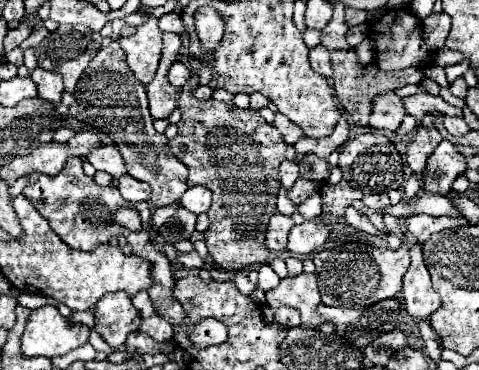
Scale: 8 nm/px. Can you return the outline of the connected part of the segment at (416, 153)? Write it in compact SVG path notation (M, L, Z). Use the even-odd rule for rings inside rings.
M424 125L418 127L418 131L412 133L410 145L408 145L408 165L414 173L422 173L426 167L426 159L430 157L430 153L434 151L434 147L442 141L440 131L436 129L426 129Z

